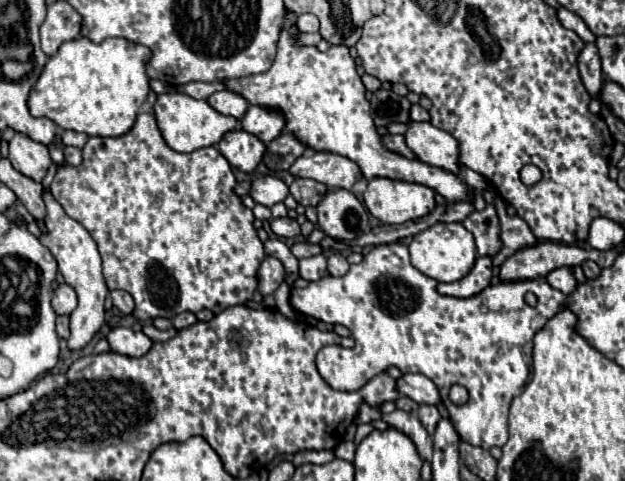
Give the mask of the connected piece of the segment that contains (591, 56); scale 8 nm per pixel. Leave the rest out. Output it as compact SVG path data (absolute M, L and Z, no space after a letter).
M586 43L586 49L582 49L582 53L578 57L578 69L580 69L580 77L582 77L582 83L588 89L588 93L600 101L604 73L602 73L600 55L598 55L598 49L594 43Z

